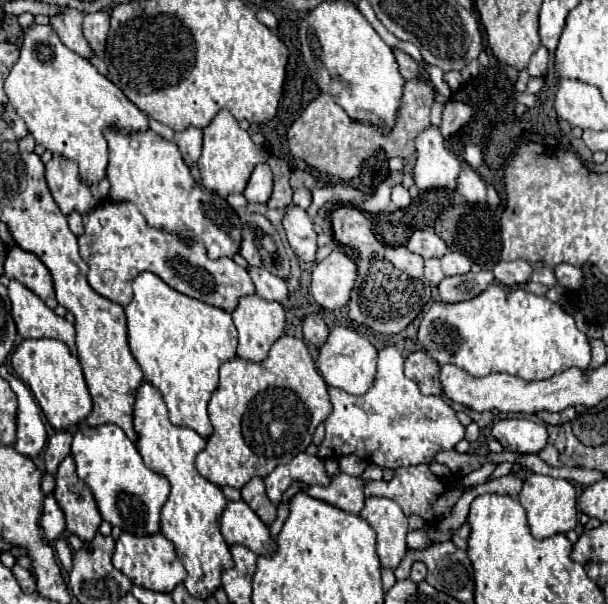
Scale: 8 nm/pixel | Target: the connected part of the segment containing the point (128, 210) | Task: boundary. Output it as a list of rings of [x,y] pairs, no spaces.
[[[103,201],[83,217],[85,233],[77,237],[81,259],[89,265],[89,285],[105,299],[119,305],[131,301],[131,281],[143,273],[155,273],[169,287],[203,303],[219,307],[231,313],[237,307],[237,299],[255,293],[255,287],[243,267],[233,259],[211,259],[201,239],[185,241],[177,233],[155,229],[147,225],[145,217],[133,203],[127,201]]]

